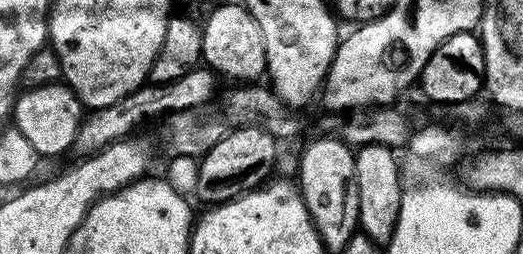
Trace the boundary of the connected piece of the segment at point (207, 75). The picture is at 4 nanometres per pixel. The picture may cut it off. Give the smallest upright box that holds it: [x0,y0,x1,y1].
[73,65,217,157]

